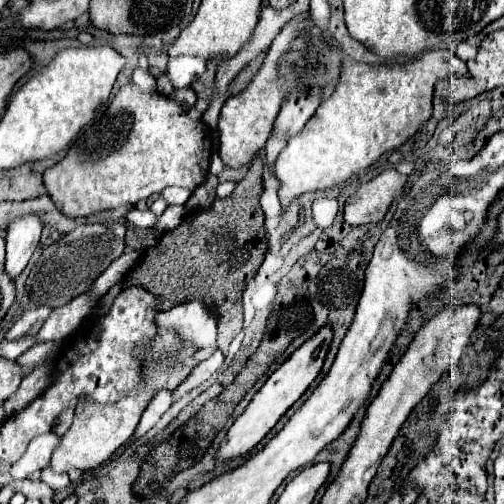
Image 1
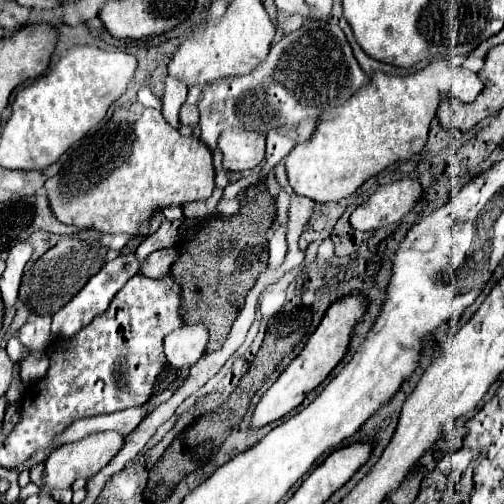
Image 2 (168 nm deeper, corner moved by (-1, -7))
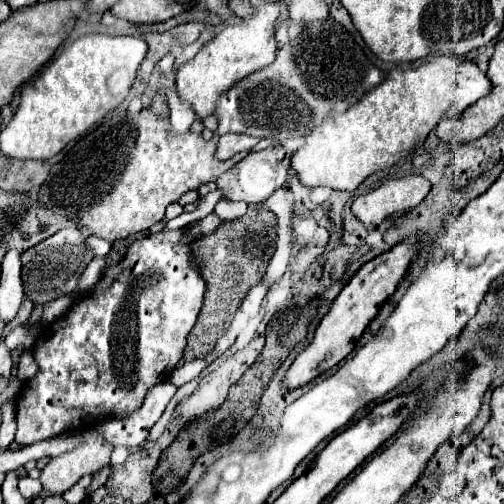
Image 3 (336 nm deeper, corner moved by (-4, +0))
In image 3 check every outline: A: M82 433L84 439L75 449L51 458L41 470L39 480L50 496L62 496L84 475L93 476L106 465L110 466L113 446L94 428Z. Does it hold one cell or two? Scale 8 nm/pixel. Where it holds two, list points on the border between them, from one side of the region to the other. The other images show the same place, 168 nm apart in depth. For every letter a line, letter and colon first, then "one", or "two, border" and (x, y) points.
A: one

